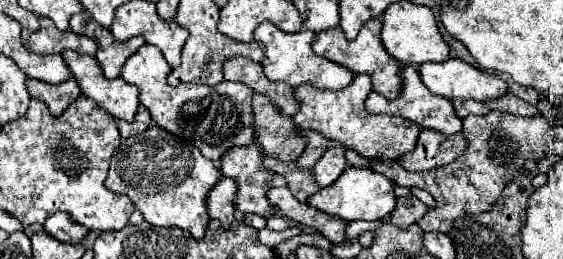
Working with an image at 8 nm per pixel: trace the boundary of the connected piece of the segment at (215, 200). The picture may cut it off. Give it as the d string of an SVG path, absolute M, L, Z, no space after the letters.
M221 177L221 181L217 181L217 187L213 187L209 191L209 197L205 199L209 217L219 219L223 229L229 229L229 225L233 221L235 193L237 193L237 183L229 177Z

